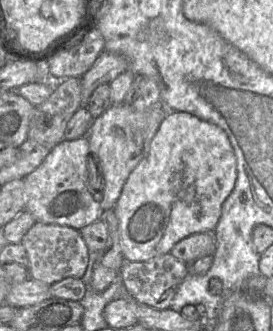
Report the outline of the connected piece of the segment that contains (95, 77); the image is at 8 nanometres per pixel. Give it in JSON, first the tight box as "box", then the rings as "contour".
{"box":[80,50,129,106],"contour":[[[103,50],[91,67],[80,77],[81,106],[87,106],[92,92],[99,85],[109,84],[128,69],[129,61],[125,56]]]}

